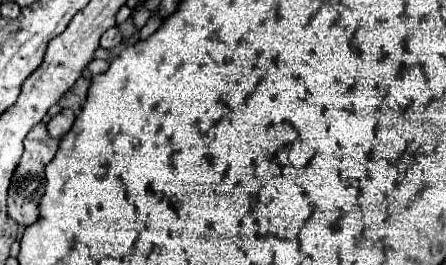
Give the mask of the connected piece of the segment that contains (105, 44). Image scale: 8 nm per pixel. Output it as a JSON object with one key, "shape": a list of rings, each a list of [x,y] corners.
{"shape":[[[117,26],[109,28],[100,38],[100,46],[105,49],[111,49],[121,42],[122,36],[118,34]]]}

